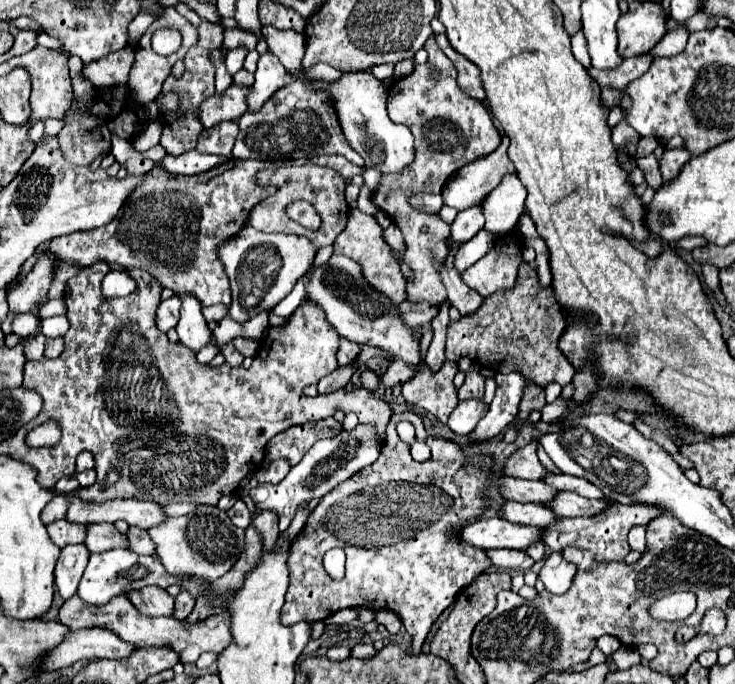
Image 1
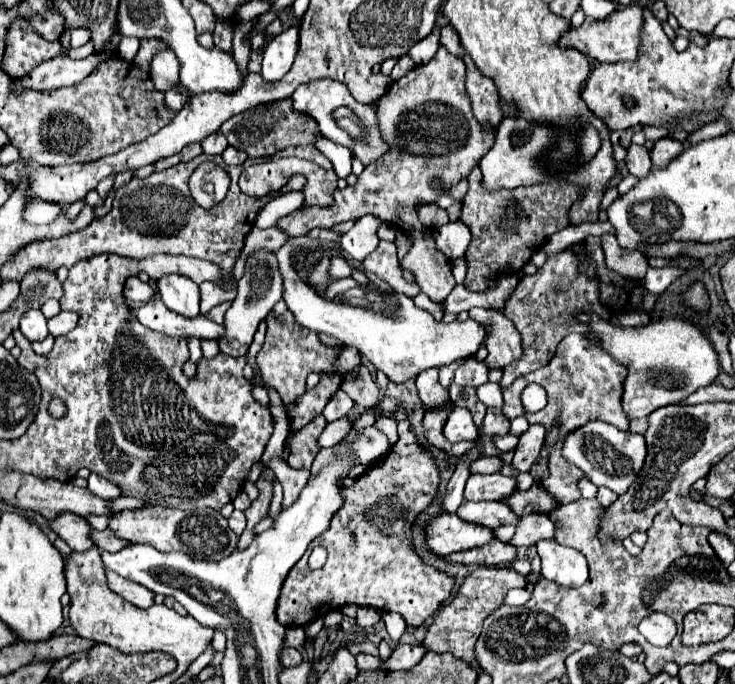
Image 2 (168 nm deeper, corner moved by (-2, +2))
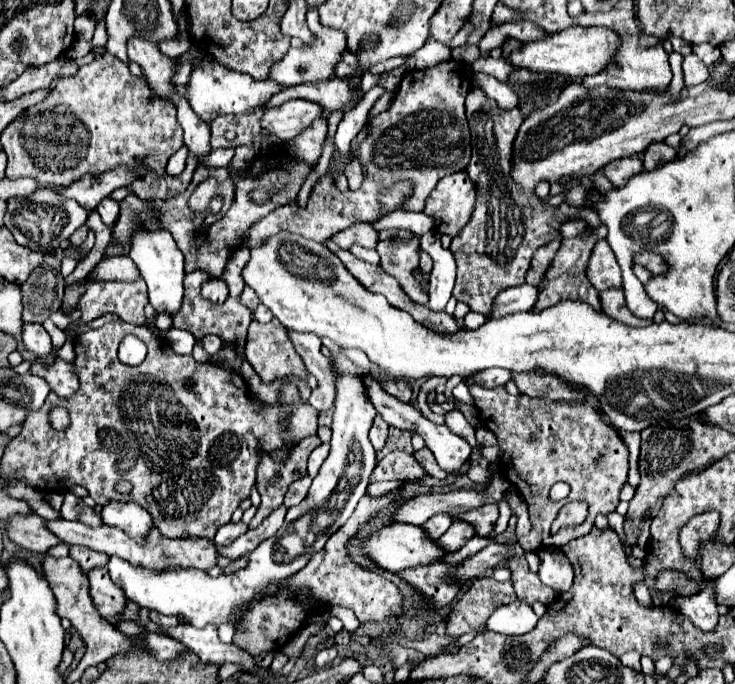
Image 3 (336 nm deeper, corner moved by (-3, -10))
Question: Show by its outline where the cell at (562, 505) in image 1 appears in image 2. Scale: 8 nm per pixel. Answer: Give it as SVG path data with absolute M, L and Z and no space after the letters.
M535 482L529 490L519 490L511 494L505 502L517 512L517 516L527 516L531 512L549 514L559 508L559 504L555 504L555 498L539 482Z

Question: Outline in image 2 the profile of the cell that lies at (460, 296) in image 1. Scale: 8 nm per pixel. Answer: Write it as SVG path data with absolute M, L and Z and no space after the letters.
M471 308L469 316L487 324L487 366L503 368L521 356L521 336L515 332L511 320L503 316L503 312L487 312L487 308Z

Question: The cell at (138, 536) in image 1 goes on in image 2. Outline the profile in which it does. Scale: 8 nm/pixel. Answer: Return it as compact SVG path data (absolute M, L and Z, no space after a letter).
M95 530L91 536L93 536L95 546L101 548L101 550L107 550L107 552L119 552L121 548L127 546L127 540L119 540L115 536L115 532L107 532L107 530L99 532L99 530Z

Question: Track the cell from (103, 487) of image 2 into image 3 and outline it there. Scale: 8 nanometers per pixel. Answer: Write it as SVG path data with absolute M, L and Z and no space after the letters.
M108 502L102 510L102 524L128 532L128 536L132 536L132 540L140 540L140 544L144 544L148 528L154 528L152 516L132 502Z

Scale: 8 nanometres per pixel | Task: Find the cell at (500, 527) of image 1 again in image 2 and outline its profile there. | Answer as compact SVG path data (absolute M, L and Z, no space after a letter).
M443 514L431 520L427 528L429 548L441 556L489 544L493 538L493 530L479 528L479 524L467 524L467 520L459 520L457 514Z

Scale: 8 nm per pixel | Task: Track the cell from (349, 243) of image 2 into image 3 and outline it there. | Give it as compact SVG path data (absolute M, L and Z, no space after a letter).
M352 246L350 252L354 252L358 258L366 260L366 262L372 262L372 264L380 264L380 258L378 258L378 252L374 248L362 248L362 246Z

